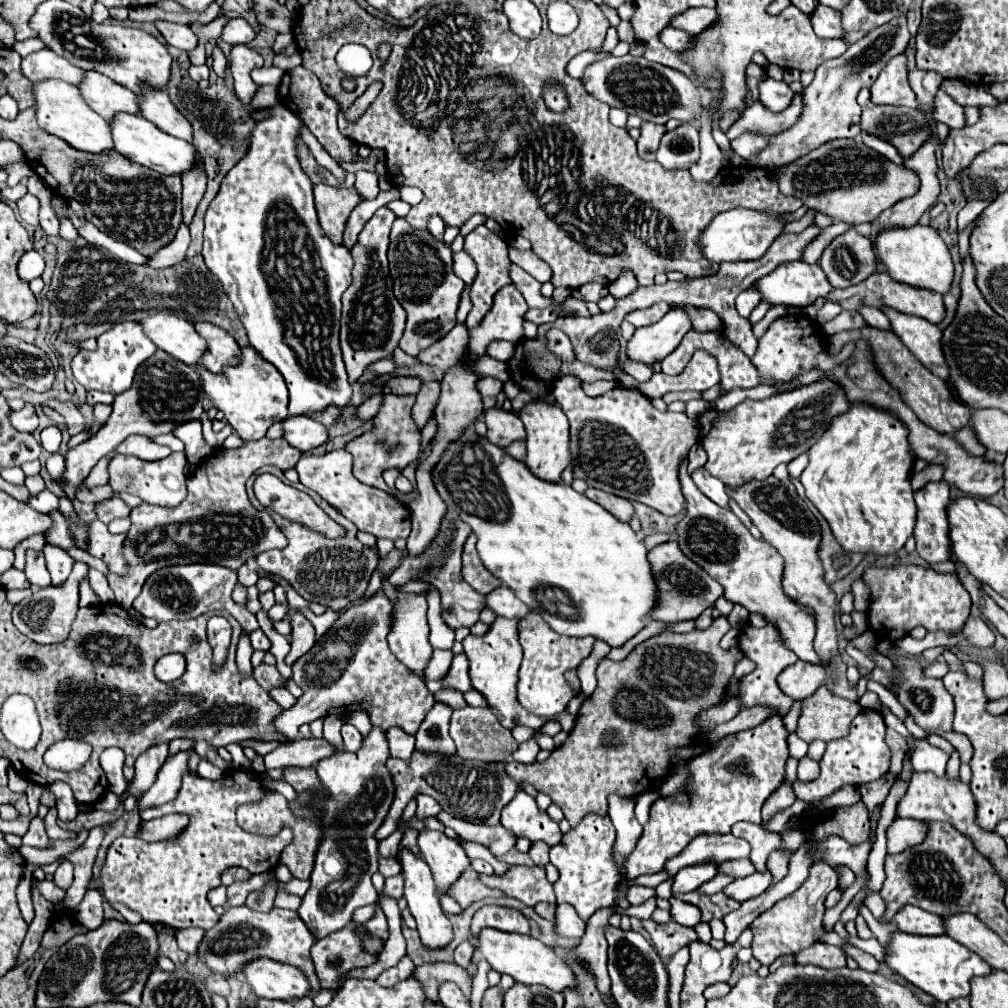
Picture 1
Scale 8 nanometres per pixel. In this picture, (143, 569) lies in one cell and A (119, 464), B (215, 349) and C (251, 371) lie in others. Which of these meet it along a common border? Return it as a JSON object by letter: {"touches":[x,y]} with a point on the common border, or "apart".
{"A":{"touches":[171,506]},"B":"apart","C":{"touches":[265,433]}}

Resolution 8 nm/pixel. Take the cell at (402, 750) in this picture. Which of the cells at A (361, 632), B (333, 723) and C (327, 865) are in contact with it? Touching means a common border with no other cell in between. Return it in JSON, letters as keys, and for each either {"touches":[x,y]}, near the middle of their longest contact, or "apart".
{"A":{"touches":[401,728]},"B":"apart","C":{"touches":[388,743]}}

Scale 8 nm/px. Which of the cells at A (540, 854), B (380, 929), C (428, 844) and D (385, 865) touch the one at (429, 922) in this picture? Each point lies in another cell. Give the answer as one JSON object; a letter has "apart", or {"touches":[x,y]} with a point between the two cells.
{"A":"apart","B":"apart","C":{"touches":[431,871]},"D":{"touches":[399,864]}}

